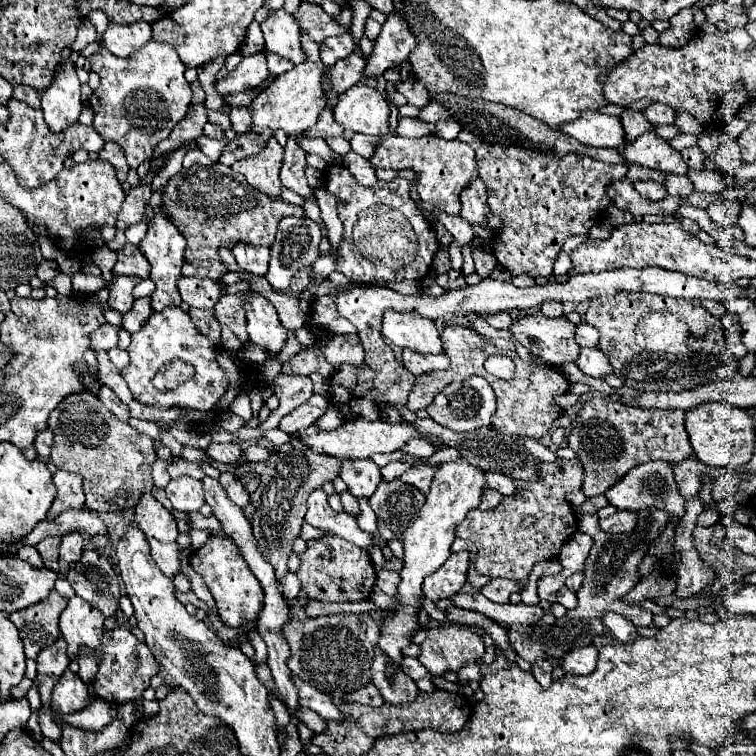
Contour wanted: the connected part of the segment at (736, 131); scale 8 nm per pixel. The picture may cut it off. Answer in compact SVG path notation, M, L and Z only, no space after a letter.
M731 117L731 119L727 119L727 123L725 123L727 133L733 135L733 137L739 137L745 127L747 127L747 121L743 121L743 119L739 119L739 117Z

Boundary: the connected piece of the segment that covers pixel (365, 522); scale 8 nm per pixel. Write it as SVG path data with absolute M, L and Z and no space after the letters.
M359 497L359 499L357 499L357 505L359 505L359 509L361 509L361 515L357 517L359 527L361 527L363 531L375 535L379 547L387 545L387 541L385 541L385 539L379 535L379 531L377 531L377 515L373 513L373 509L369 509L369 499L361 499L361 497Z

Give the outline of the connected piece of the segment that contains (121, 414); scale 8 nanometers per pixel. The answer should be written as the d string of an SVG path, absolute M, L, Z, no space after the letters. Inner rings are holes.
M99 389L97 397L103 401L103 405L105 405L115 417L119 417L121 421L127 421L127 419L129 419L129 407L127 407L111 389Z

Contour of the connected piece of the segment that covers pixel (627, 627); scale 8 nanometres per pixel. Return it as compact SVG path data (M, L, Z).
M603 613L603 625L605 629L617 639L617 641L627 641L629 637L637 637L637 629L631 621L627 621L623 615L617 613Z

